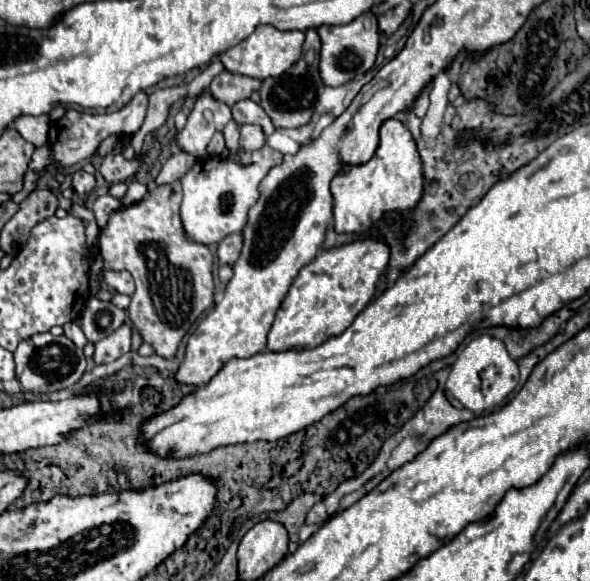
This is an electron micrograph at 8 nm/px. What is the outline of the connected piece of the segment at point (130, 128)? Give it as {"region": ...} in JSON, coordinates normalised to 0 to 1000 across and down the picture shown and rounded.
{"region":[[[236,158],[215,182],[208,182],[205,189],[192,193],[192,196],[171,196],[171,200],[154,200],[154,196],[137,196],[131,189],[114,189],[114,196],[97,207],[93,213],[86,213],[83,220],[83,248],[90,258],[90,272],[93,282],[90,286],[124,286],[134,279],[144,279],[147,272],[154,272],[168,248],[185,238],[185,234],[202,234],[202,231],[229,231],[249,196],[249,182],[253,182],[253,165],[246,158]]]}

